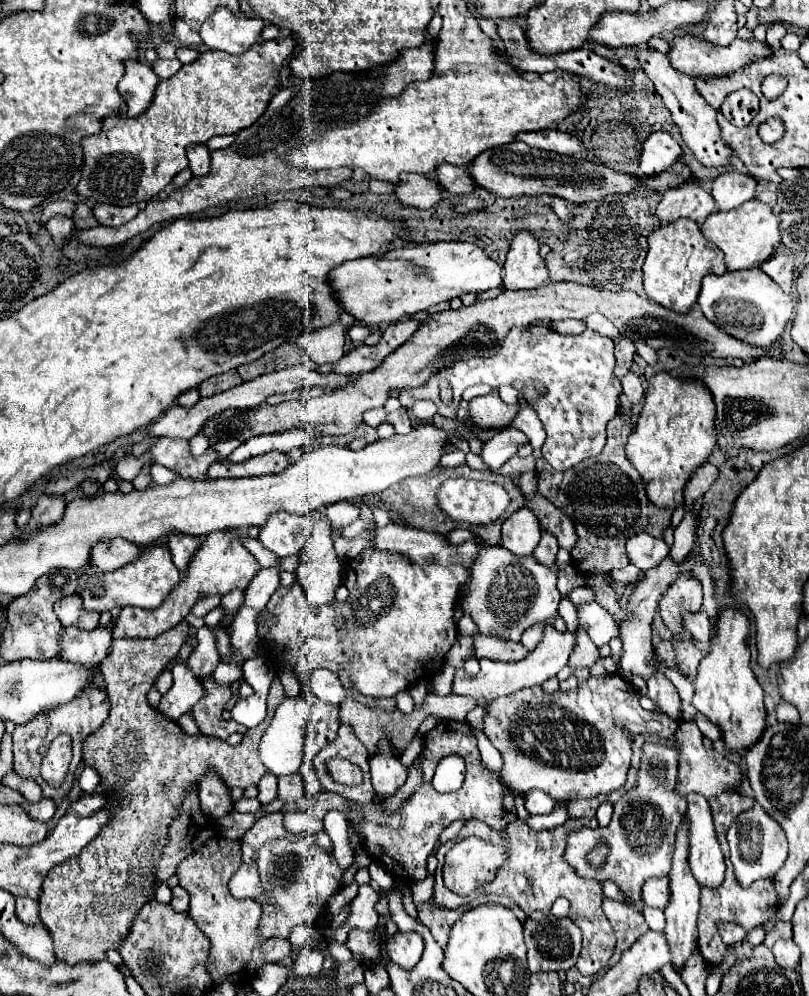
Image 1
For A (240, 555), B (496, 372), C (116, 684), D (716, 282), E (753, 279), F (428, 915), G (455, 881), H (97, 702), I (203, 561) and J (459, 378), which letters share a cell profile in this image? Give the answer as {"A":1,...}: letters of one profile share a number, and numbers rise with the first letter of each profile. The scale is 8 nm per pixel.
{"A":1,"B":2,"C":3,"D":4,"E":4,"F":5,"G":6,"H":7,"I":1,"J":2}

